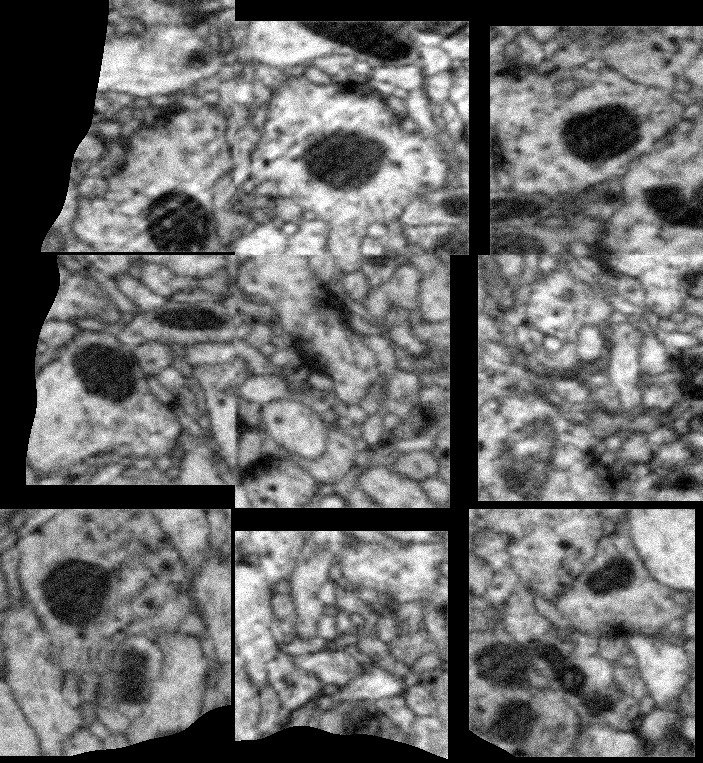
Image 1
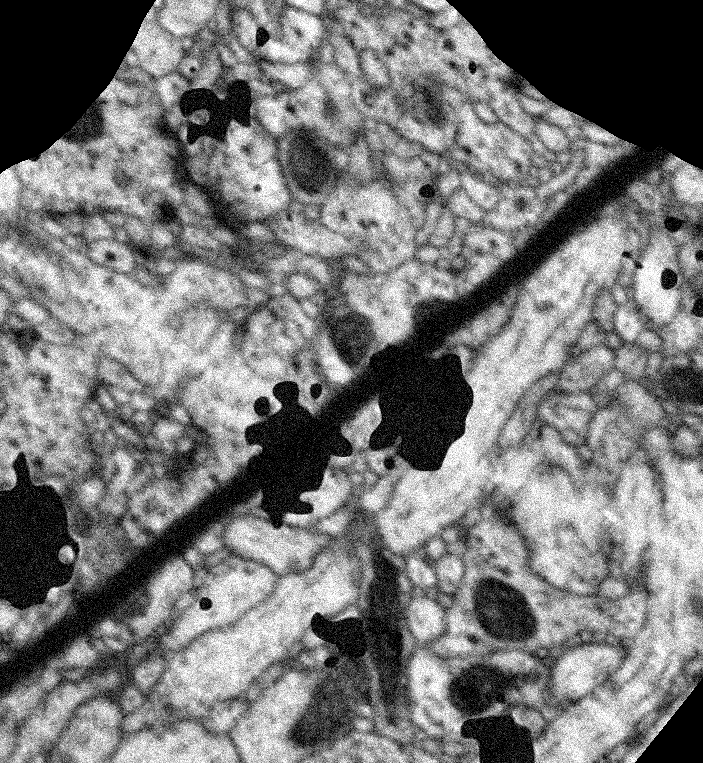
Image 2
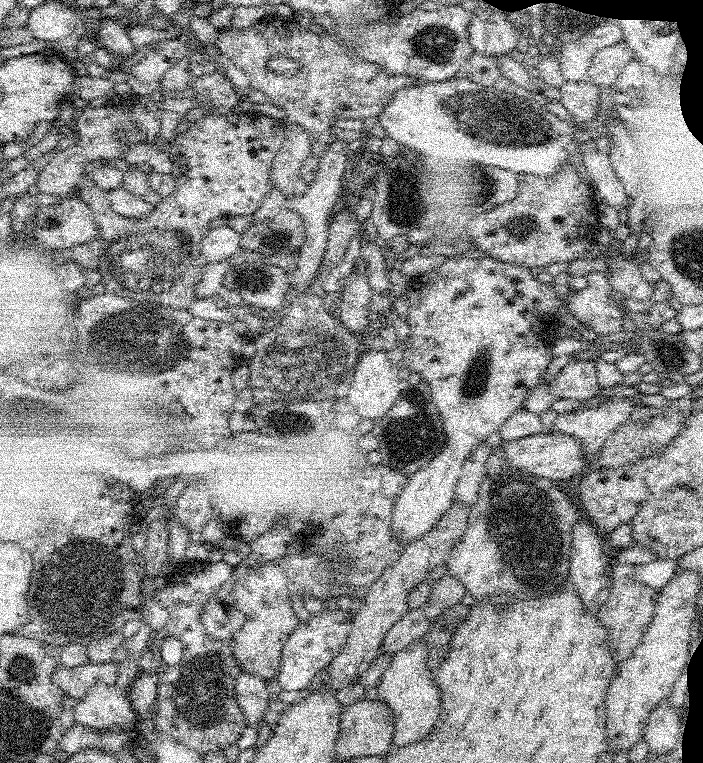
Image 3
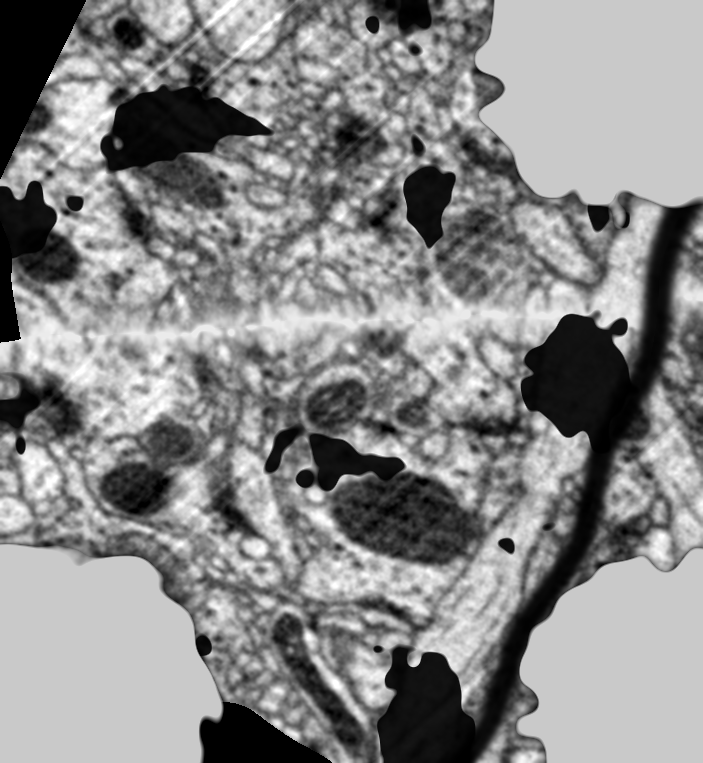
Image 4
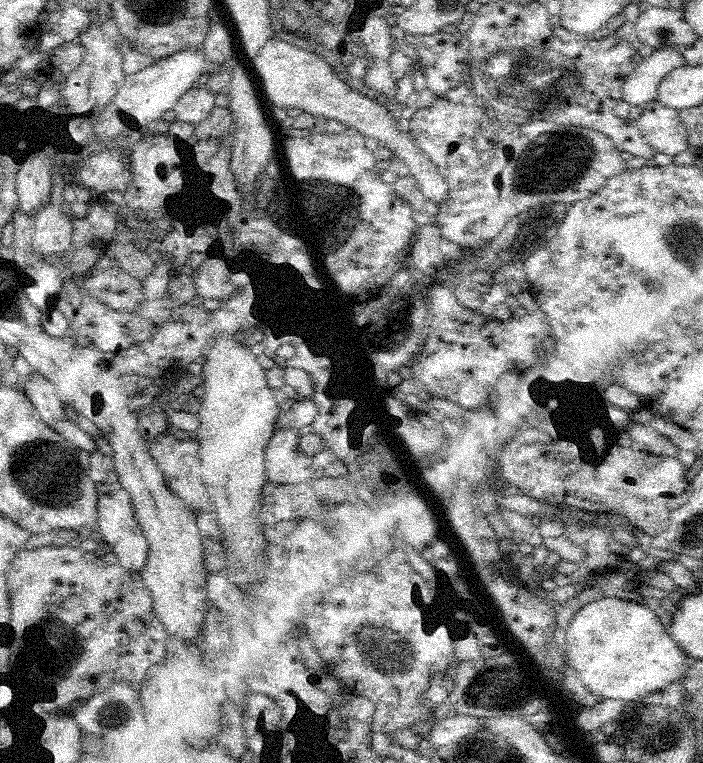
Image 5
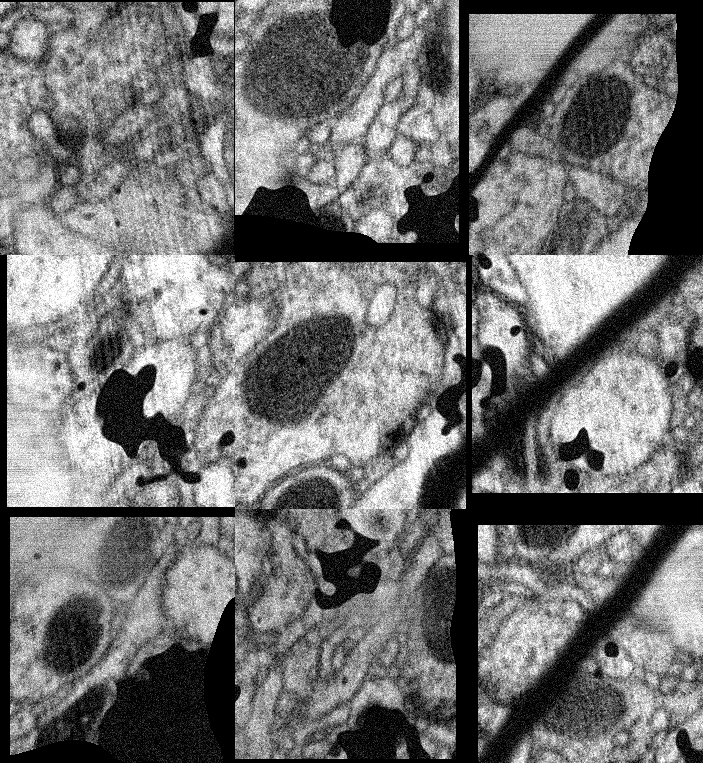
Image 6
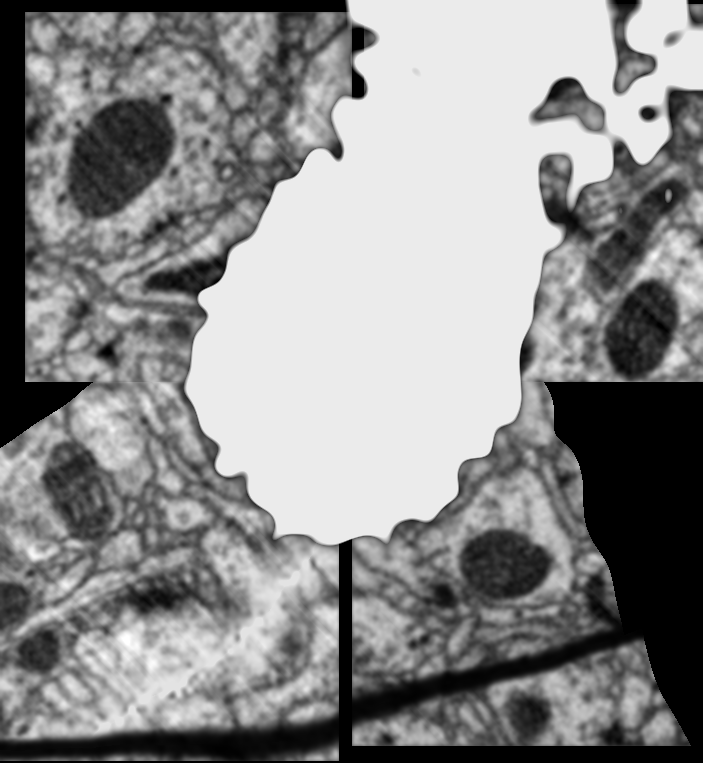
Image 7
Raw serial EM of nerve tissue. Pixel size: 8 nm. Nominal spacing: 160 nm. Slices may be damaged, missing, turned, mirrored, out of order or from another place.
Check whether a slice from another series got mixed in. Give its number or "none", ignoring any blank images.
6

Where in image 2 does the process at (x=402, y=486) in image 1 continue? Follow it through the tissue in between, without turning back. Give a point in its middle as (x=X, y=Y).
(x=279, y=548)

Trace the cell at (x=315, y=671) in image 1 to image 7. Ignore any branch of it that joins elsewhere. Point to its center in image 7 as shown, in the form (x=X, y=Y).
(x=125, y=547)

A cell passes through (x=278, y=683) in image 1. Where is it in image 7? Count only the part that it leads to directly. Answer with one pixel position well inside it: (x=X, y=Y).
(x=184, y=512)

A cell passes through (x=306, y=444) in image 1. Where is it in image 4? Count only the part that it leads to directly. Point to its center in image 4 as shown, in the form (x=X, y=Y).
(x=567, y=298)

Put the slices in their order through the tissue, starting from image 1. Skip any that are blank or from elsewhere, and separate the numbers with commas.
1, 7, 5, 4, 2, 3

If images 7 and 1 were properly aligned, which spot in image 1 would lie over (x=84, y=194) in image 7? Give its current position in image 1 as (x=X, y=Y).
(x=398, y=156)

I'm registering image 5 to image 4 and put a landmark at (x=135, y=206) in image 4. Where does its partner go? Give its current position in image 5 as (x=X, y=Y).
(x=661, y=424)

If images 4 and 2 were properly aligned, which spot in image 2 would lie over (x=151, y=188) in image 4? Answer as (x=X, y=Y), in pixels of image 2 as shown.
(x=53, y=242)

